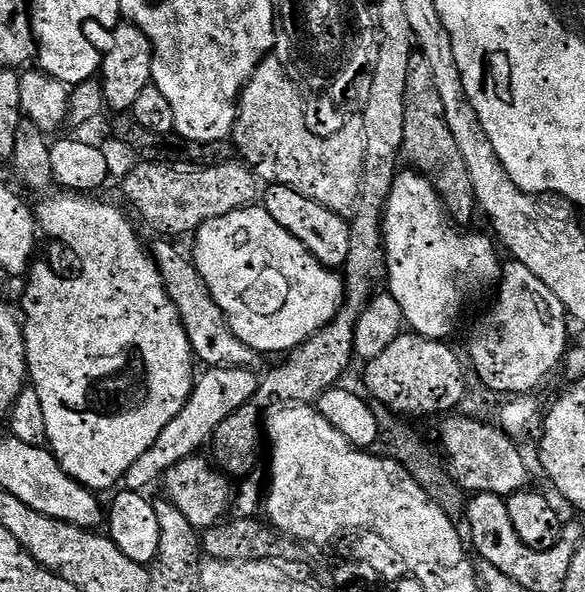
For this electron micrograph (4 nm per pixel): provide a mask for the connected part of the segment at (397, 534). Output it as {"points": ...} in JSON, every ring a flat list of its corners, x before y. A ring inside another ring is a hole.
{"points":[[281,405,279,409,271,410,266,417,266,441,272,444,272,482,267,482,262,509,265,514,268,512,267,524,276,532,311,546,316,541,332,537,332,533,340,533,340,529,348,529,348,525,368,525,371,529,380,529,380,533,392,541,393,547,457,566,463,562,466,541,456,530,459,529,457,522,450,520,446,511,442,511,442,507,438,507,438,503,434,503,430,495,418,487,410,471,394,459,351,445,320,414,319,408,312,405]]}

